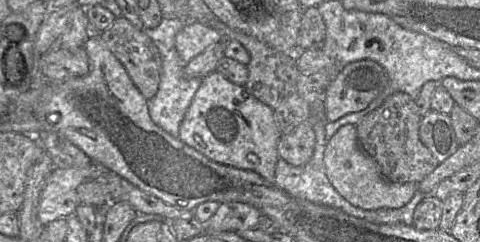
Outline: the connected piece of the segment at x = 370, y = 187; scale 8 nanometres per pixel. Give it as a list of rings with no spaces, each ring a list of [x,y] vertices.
[[[346,124],[327,140],[324,151],[326,176],[350,204],[364,210],[395,209],[407,204],[418,190],[417,183],[393,183],[385,179],[377,162],[359,145],[356,126]]]

